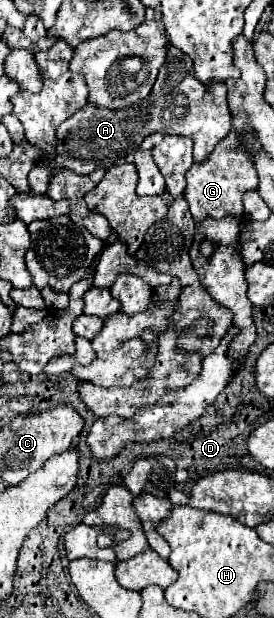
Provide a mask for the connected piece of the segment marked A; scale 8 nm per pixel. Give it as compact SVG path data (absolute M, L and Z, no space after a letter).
M168 44L166 62L158 72L152 94L144 102L144 106L108 110L86 104L72 118L58 126L58 154L48 166L38 166L30 170L28 192L44 194L50 176L48 168L54 166L64 166L78 174L90 174L96 168L108 170L110 166L114 166L114 162L122 162L134 148L142 144L146 136L154 132L190 136L194 140L194 162L204 162L214 150L214 146L230 132L230 122L232 114L226 102L226 86L220 82L214 82L214 86L202 86L202 82L194 78L194 66L190 62L190 56L182 54L176 46Z

